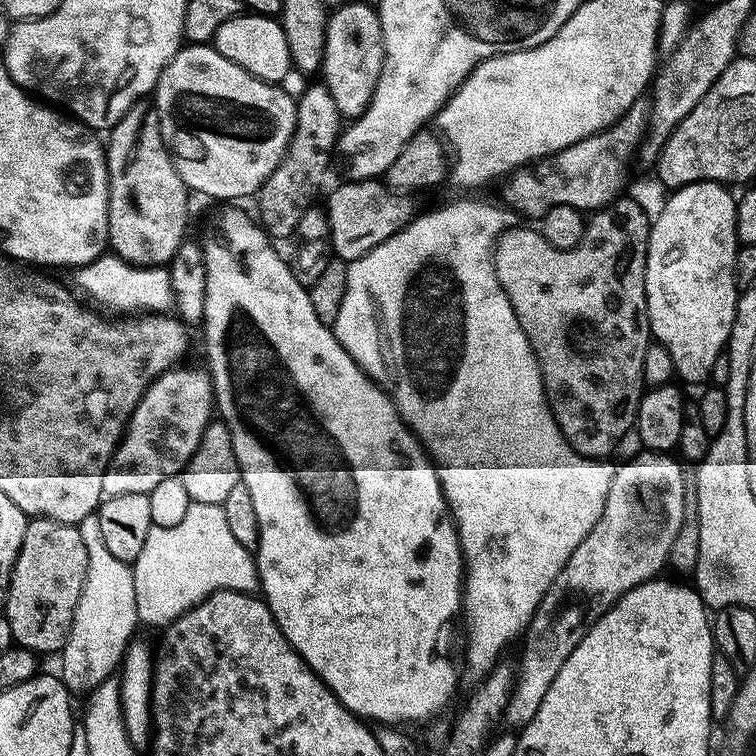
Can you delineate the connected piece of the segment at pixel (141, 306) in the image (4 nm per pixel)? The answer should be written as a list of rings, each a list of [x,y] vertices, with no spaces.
[[[105,254],[75,269],[74,276],[77,286],[93,300],[91,303],[108,314],[164,314],[173,307],[171,274],[167,267],[140,268],[137,264],[127,264],[118,255]]]

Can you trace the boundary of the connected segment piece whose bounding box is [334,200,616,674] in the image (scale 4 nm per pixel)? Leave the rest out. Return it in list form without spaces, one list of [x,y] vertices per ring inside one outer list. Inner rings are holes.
[[[452,200],[449,204],[434,209],[433,212],[419,213],[415,217],[418,222],[416,228],[411,228],[407,224],[405,228],[386,238],[386,242],[374,246],[374,250],[351,261],[348,264],[342,310],[338,310],[338,318],[334,325],[340,345],[348,351],[350,358],[354,358],[356,365],[388,393],[392,405],[416,435],[416,439],[423,444],[432,463],[436,465],[436,473],[448,503],[448,511],[452,513],[452,520],[456,523],[456,533],[464,555],[462,621],[464,620],[464,636],[468,639],[468,645],[464,648],[464,660],[468,663],[470,671],[480,672],[479,674],[487,674],[501,659],[500,651],[516,635],[517,639],[527,629],[546,590],[550,590],[554,578],[558,578],[570,554],[578,550],[578,542],[582,542],[582,538],[586,538],[586,534],[594,530],[598,518],[602,518],[606,494],[610,494],[610,482],[616,473],[616,468],[608,465],[607,459],[589,458],[574,451],[568,445],[554,418],[552,408],[548,404],[548,395],[544,393],[540,363],[536,361],[534,350],[496,277],[492,250],[496,247],[496,239],[514,224],[513,213],[507,207],[497,204],[491,204],[488,200]]]

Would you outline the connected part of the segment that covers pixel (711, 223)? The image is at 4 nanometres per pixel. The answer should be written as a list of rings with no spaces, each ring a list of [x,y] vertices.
[[[699,180],[683,184],[654,216],[648,229],[648,257],[644,271],[644,289],[648,307],[648,331],[651,339],[670,350],[670,359],[679,379],[703,385],[711,377],[714,362],[726,352],[736,313],[736,201],[729,189],[717,180]]]

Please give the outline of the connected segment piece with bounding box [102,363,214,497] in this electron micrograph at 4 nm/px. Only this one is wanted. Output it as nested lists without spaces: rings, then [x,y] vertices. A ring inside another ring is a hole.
[[[187,364],[163,372],[142,394],[138,406],[128,417],[128,426],[124,429],[124,435],[116,446],[116,453],[112,455],[112,461],[108,463],[108,469],[104,472],[102,486],[105,497],[152,492],[154,486],[162,482],[162,478],[181,475],[184,467],[190,462],[194,450],[198,450],[198,442],[206,426],[214,419],[212,375],[207,367],[195,368],[194,365]]]

